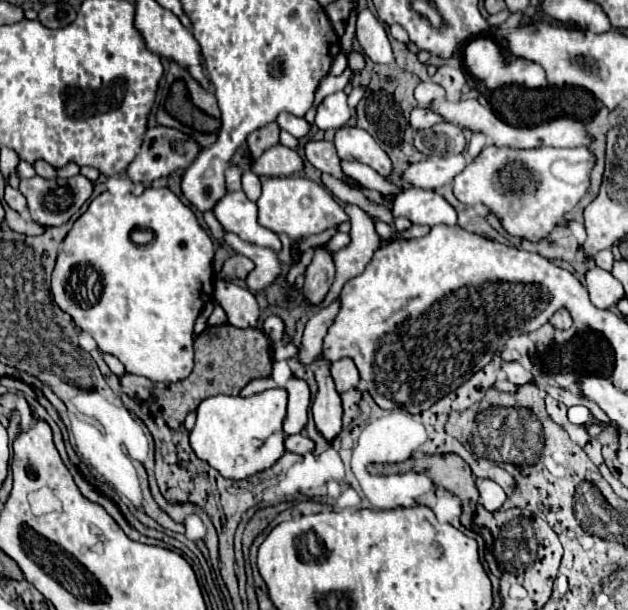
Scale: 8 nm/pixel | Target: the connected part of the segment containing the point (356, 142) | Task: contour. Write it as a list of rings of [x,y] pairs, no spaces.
[[[344,125],[336,131],[334,145],[341,160],[354,160],[366,163],[382,177],[392,171],[392,163],[388,155],[380,149],[380,145],[372,139],[372,135],[358,125]]]

